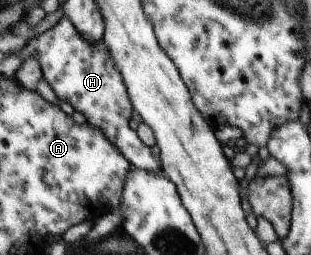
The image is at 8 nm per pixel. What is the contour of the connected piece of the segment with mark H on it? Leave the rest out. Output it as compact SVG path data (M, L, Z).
M62 16L54 26L42 32L38 37L28 40L26 46L18 52L16 57L22 61L26 57L34 57L40 67L41 77L46 79L59 102L66 101L74 112L82 113L85 123L96 127L120 149L120 153L131 162L136 169L144 169L148 173L161 171L158 159L152 156L150 148L143 145L131 126L132 107L120 79L120 73L112 67L112 59L108 57L108 49L102 43L91 43L80 37L80 33Z

